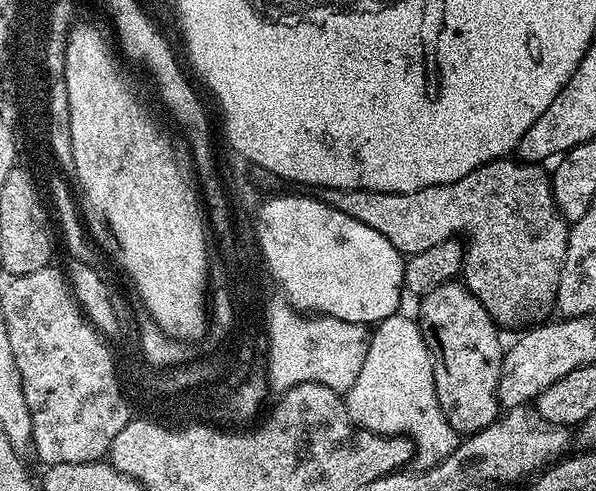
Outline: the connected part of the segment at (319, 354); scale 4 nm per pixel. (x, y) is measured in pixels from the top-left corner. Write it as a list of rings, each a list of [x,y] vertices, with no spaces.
[[[279,302],[267,309],[267,375],[275,376],[271,387],[276,390],[287,390],[294,385],[293,380],[301,384],[313,382],[326,386],[335,392],[346,394],[350,386],[354,386],[354,378],[358,378],[358,370],[362,370],[362,362],[368,353],[370,332],[363,324],[342,322],[333,316],[323,314],[301,314],[287,302]]]

